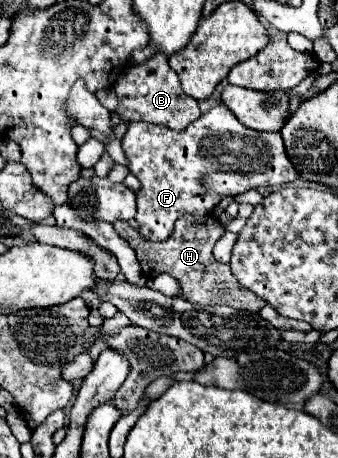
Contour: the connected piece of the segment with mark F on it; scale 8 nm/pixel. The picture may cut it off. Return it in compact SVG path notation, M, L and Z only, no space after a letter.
M223 102L183 130L171 130L163 124L131 122L121 144L129 160L129 172L141 182L141 188L135 192L139 234L151 242L167 240L175 220L183 214L203 216L213 212L225 196L237 196L251 188L277 186L299 178L285 154L281 134L257 132L243 126Z

